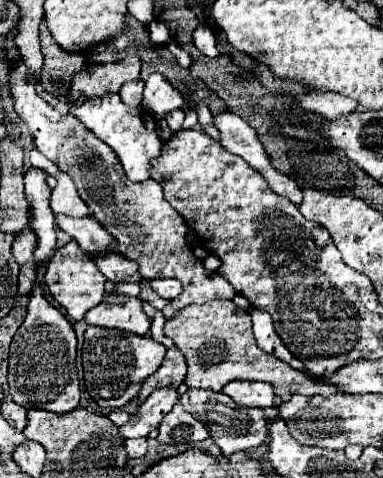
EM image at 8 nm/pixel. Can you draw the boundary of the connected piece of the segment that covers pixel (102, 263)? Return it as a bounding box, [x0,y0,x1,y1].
[93,252,143,284]

